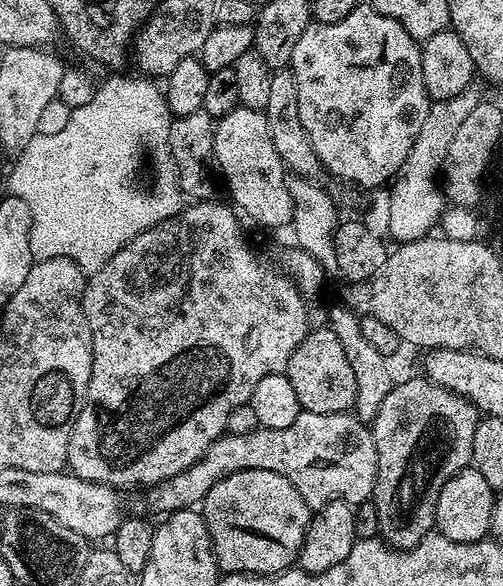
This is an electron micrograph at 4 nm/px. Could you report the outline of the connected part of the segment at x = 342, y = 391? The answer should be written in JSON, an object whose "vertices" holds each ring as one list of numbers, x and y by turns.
{"vertices":[[329,327,312,328,308,332,297,351,293,351,285,372,289,383,293,383,293,392,297,394,297,403,302,412,329,415,348,412,354,406,357,379,353,377,353,367,349,365,341,342]]}

